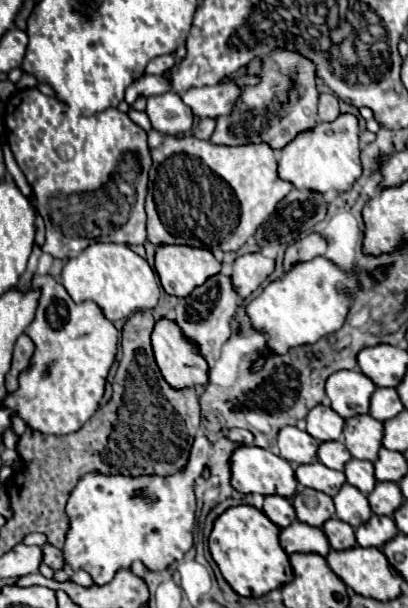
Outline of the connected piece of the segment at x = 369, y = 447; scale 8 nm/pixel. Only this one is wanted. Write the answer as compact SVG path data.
M356 415L346 419L344 425L344 445L356 459L376 461L376 455L382 447L384 425L370 415Z

